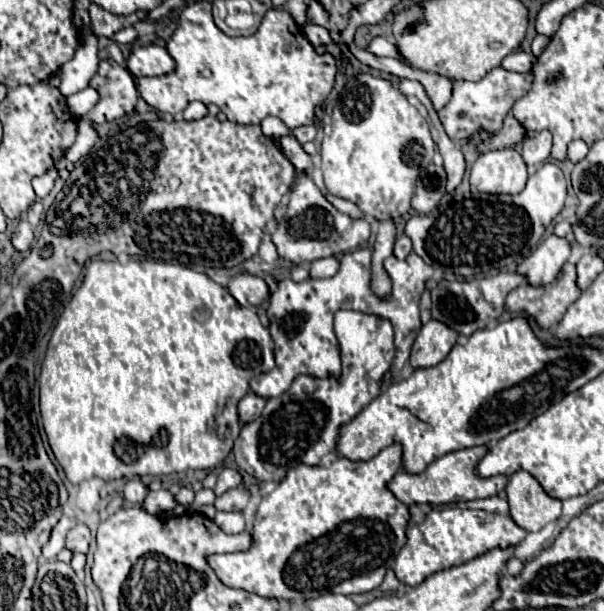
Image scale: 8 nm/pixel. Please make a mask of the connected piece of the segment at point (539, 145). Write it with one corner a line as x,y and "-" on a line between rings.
542,130
534,137
524,140
522,158
527,165
528,178
538,170
538,166
550,161
552,135
548,130

